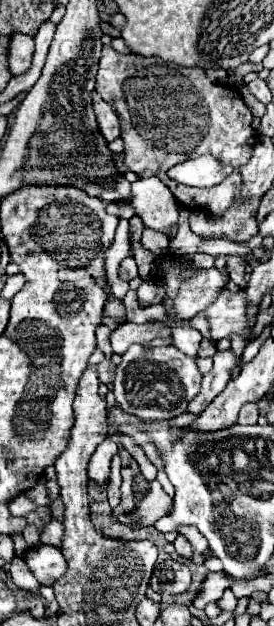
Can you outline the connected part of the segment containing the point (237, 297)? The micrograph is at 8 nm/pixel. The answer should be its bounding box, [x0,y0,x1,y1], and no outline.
[206,289,256,339]

